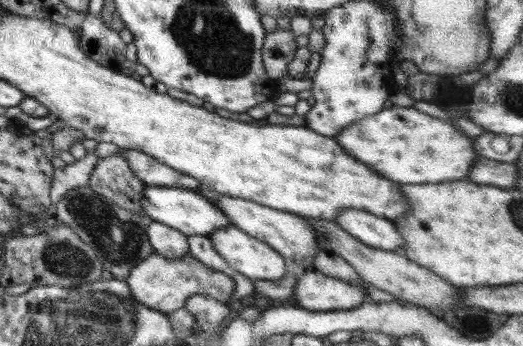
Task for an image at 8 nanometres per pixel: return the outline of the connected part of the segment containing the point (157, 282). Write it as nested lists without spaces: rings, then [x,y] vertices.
[[[190,251],[178,260],[170,260],[154,252],[140,261],[125,281],[135,301],[166,315],[185,307],[186,300],[194,295],[206,295],[228,305],[233,291],[236,291],[236,283],[232,278],[220,271],[209,269],[198,259],[194,259]]]

